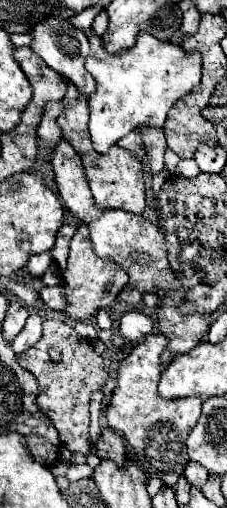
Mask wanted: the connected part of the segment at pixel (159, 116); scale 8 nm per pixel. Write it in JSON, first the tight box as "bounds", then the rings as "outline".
{"bounds":[86,33,200,153],"outline":[[[142,33],[132,49],[114,55],[102,47],[98,35],[90,37],[90,47],[86,71],[96,81],[96,91],[88,97],[90,139],[98,153],[108,153],[114,143],[142,123],[162,127],[170,107],[200,83],[200,55],[186,53],[180,45],[162,43],[148,33]]]}

